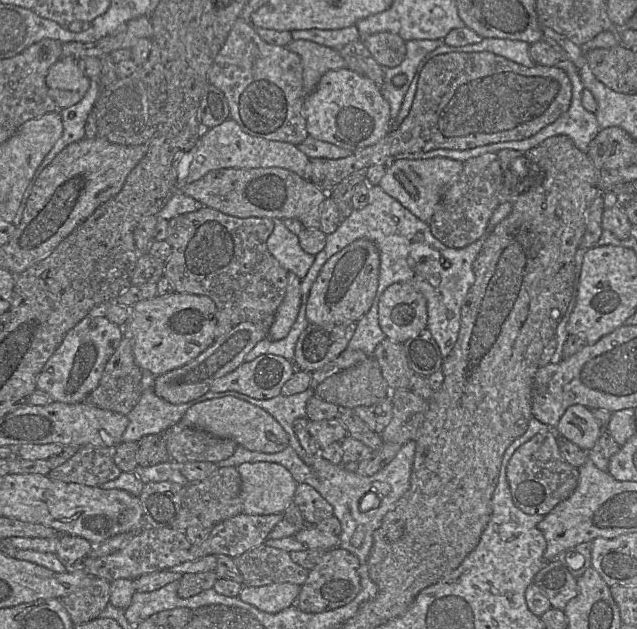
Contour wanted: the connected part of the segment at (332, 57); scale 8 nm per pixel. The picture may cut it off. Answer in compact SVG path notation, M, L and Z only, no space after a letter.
M292 40L286 47L301 58L303 88L307 95L316 89L327 71L346 68L345 60L333 48L309 40Z

